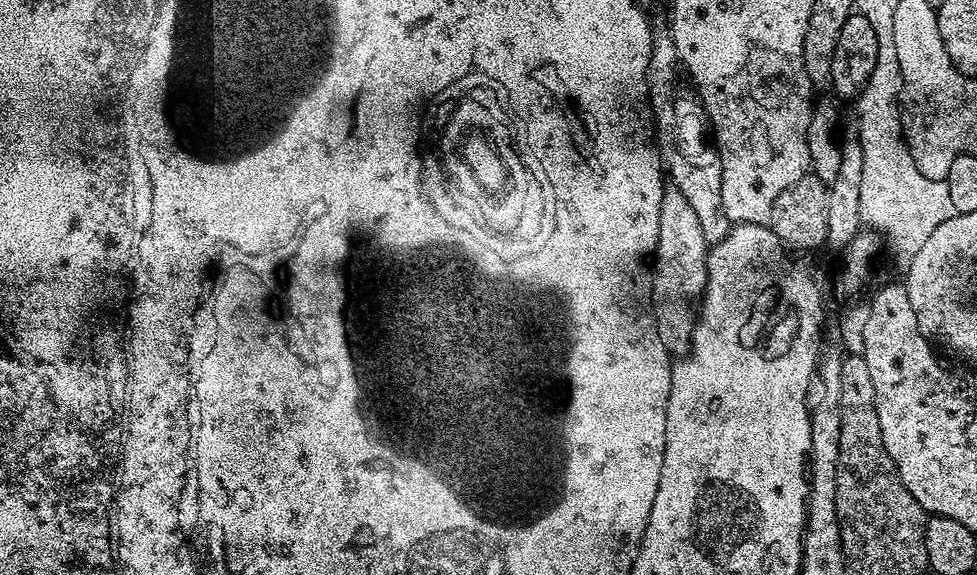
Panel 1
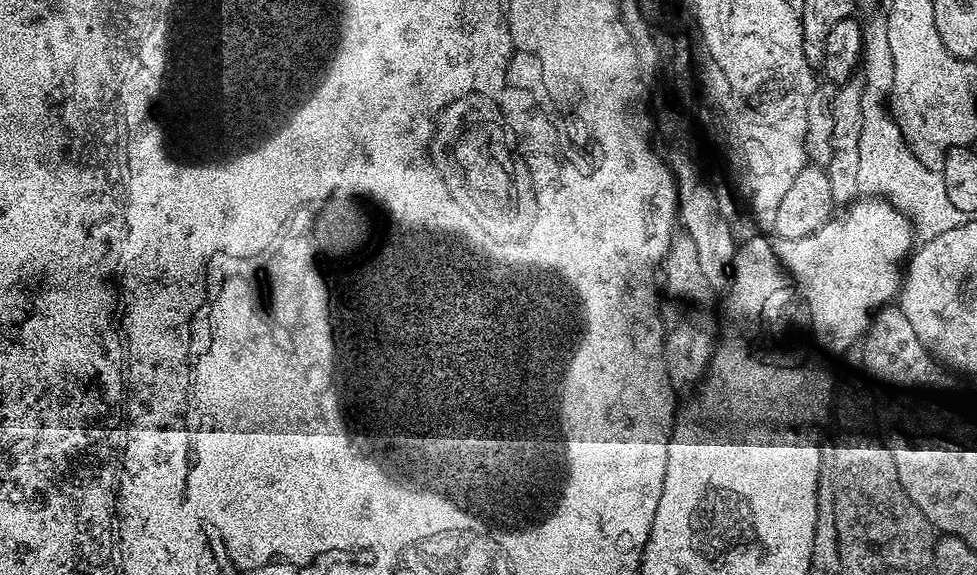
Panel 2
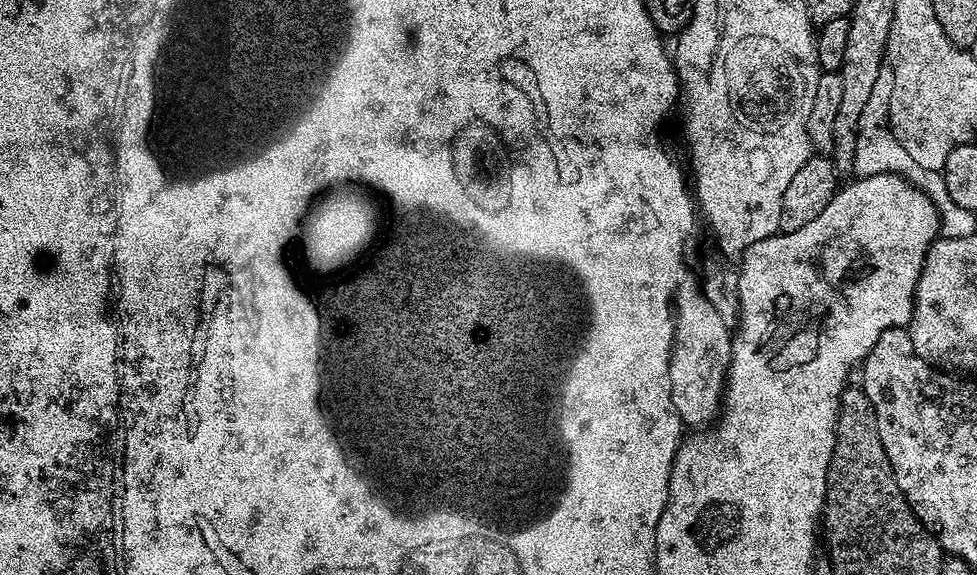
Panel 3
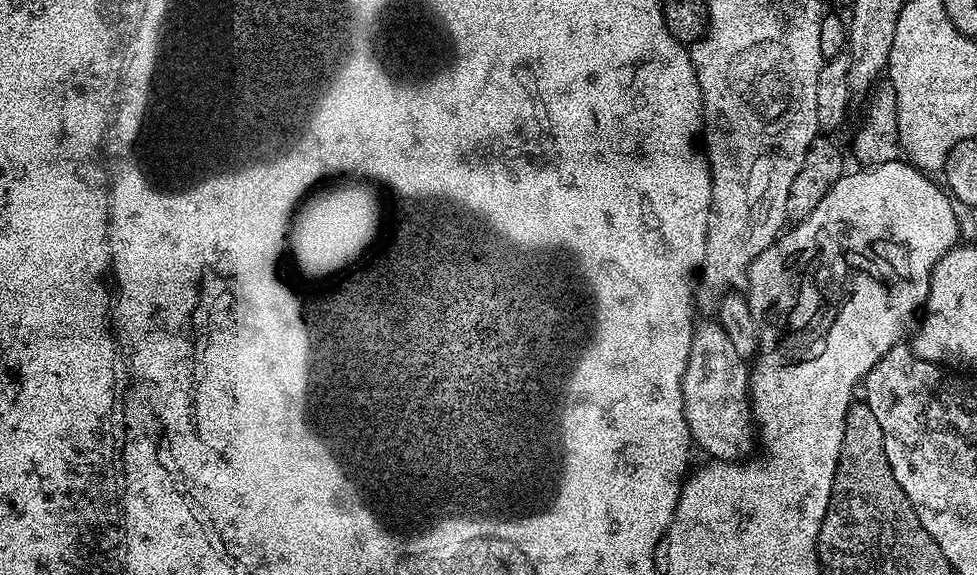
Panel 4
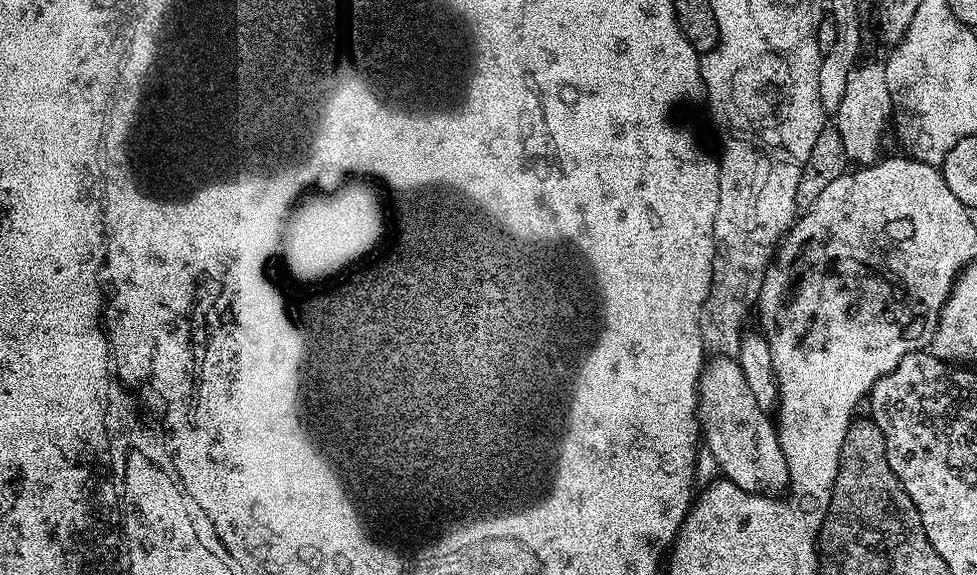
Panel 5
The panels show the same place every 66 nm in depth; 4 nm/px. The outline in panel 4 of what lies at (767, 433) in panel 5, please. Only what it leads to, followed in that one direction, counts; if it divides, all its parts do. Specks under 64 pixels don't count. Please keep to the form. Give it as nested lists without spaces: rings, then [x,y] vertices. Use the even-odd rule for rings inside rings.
[[[719,322],[695,325],[690,346],[690,358],[686,362],[686,370],[682,378],[682,402],[686,414],[686,426],[692,435],[692,443],[697,449],[709,452],[709,457],[715,460],[729,462],[739,461],[748,451],[754,448],[754,417],[750,399],[750,370],[745,357],[734,350],[734,342],[726,334]]]

